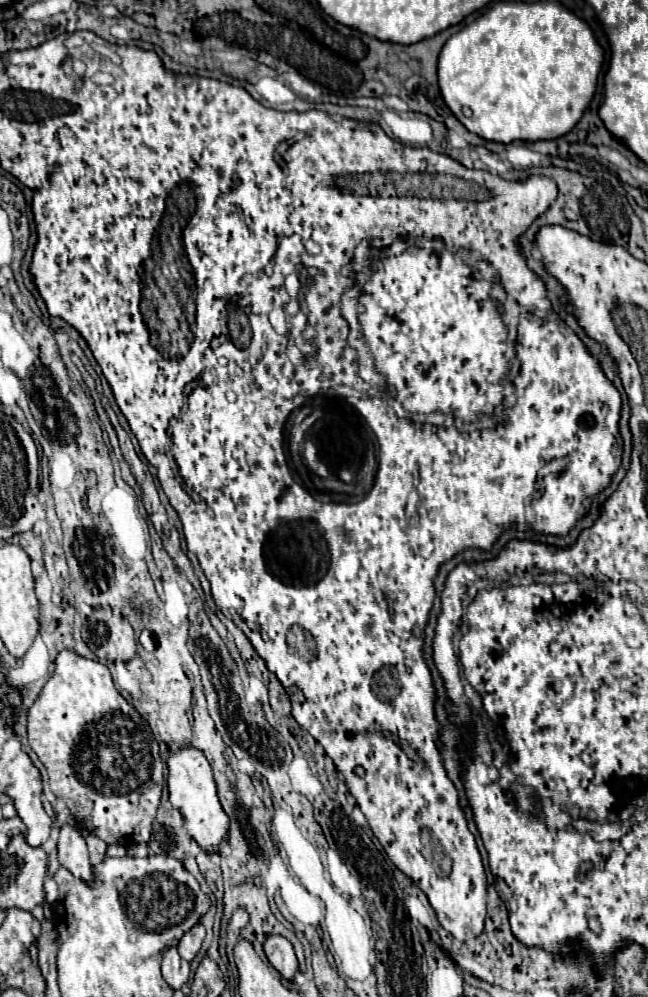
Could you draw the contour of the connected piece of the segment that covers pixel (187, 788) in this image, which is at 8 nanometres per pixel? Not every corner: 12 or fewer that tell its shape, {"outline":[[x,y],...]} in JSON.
{"outline":[[199,749],[169,751],[169,799],[187,833],[219,853],[229,831]]}

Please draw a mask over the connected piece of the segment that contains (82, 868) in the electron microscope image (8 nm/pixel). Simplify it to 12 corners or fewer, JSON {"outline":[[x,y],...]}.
{"outline":[[69,825],[59,833],[59,863],[89,881],[83,835]]}

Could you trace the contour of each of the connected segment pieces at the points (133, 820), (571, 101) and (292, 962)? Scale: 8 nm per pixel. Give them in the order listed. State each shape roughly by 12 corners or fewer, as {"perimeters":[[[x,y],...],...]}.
{"perimeters":[[[61,651],[29,709],[55,797],[147,843],[163,759],[107,665]],[[497,1],[439,89],[497,143],[569,133],[603,49],[557,1]],[[271,935],[263,943],[269,963],[293,979],[299,969],[291,941]]]}

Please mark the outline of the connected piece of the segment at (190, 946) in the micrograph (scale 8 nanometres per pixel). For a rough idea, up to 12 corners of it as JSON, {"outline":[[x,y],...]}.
{"outline":[[195,925],[177,945],[185,961],[199,953],[205,929]]}

